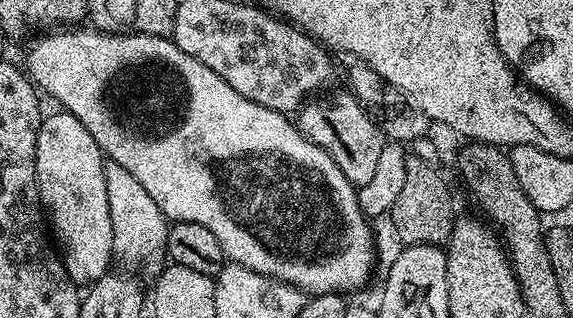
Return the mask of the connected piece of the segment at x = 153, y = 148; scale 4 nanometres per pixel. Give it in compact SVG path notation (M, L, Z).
M73 26L68 30L53 30L48 34L38 35L41 37L30 46L29 53L25 56L27 75L46 97L49 95L51 99L58 100L61 103L58 105L64 111L70 112L75 118L79 118L79 122L83 122L83 126L87 126L87 131L91 138L95 138L102 153L112 163L123 166L127 174L135 176L139 186L143 186L143 190L151 194L155 206L163 210L166 218L173 222L182 220L207 226L207 230L211 230L211 234L219 238L219 246L223 246L226 257L232 263L247 266L247 270L255 270L264 276L272 276L274 280L295 286L306 294L350 294L349 292L368 282L369 275L375 272L373 230L357 201L358 189L314 140L298 130L296 123L286 113L276 112L267 106L259 106L259 102L243 98L243 94L231 90L231 86L227 86L227 82L223 82L223 78L219 78L215 70L207 70L203 62L195 62L191 54L183 54L183 50L179 50L172 39L163 36L119 36L111 32L99 32L92 26L81 27L85 26Z

